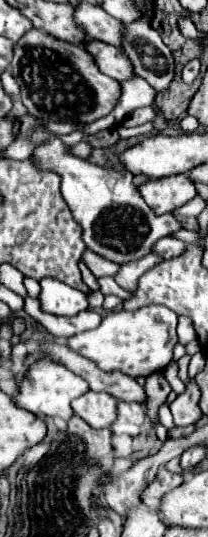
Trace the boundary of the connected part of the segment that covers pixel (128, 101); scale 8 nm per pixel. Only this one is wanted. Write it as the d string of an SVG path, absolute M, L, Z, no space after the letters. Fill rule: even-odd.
M133 78L133 82L123 82L121 84L121 98L119 98L119 104L115 106L115 110L111 114L107 114L105 118L85 126L83 132L87 134L93 134L93 132L99 132L103 128L115 128L119 126L133 110L137 108L143 108L143 106L151 106L157 92L143 80L143 78Z

